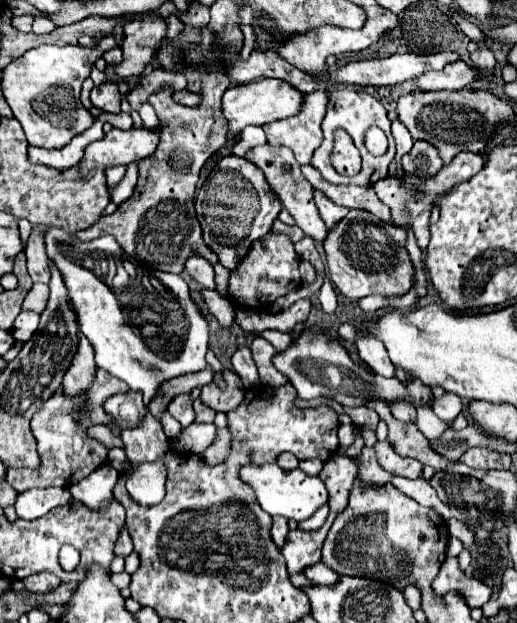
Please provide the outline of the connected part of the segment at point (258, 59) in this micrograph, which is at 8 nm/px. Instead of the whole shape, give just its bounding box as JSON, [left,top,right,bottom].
[230,51,314,93]

